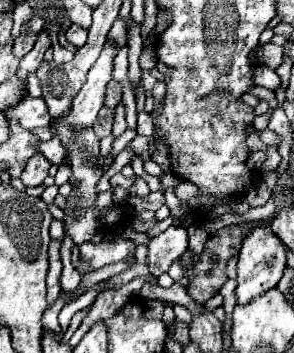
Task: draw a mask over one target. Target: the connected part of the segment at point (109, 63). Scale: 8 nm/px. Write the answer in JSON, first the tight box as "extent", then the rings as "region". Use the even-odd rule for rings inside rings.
{"extent":[62,39,116,127],"region":[[[106,39],[104,49],[90,69],[90,75],[80,89],[80,93],[74,97],[72,111],[62,123],[70,123],[76,127],[92,127],[92,123],[98,117],[100,107],[104,105],[106,97],[106,85],[112,79],[112,69],[114,69],[114,57],[116,57],[116,43],[112,39]]]}

